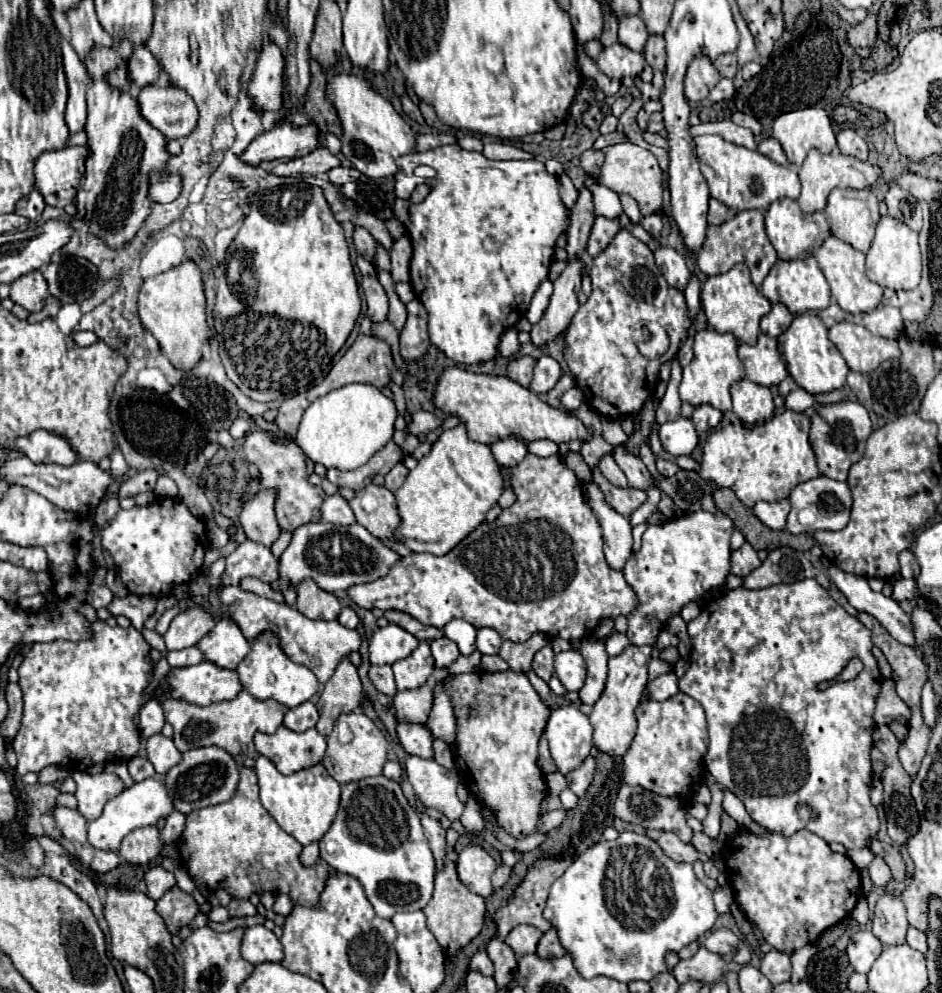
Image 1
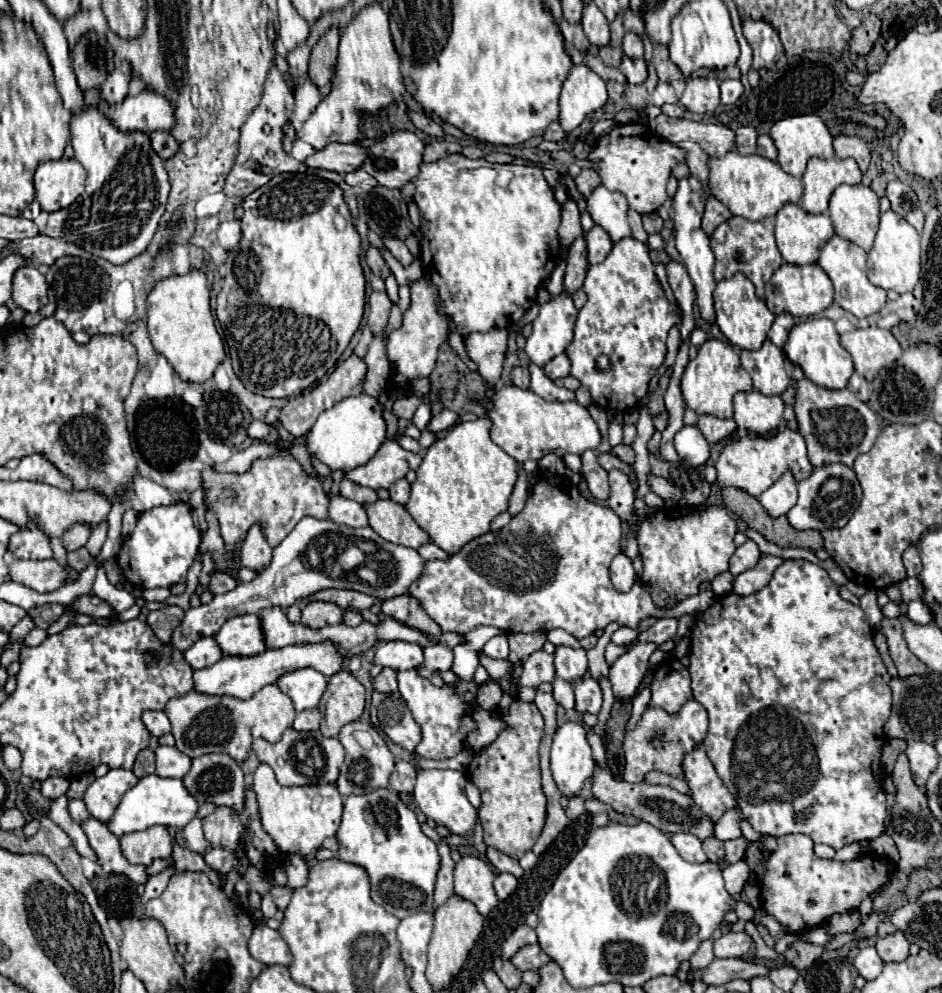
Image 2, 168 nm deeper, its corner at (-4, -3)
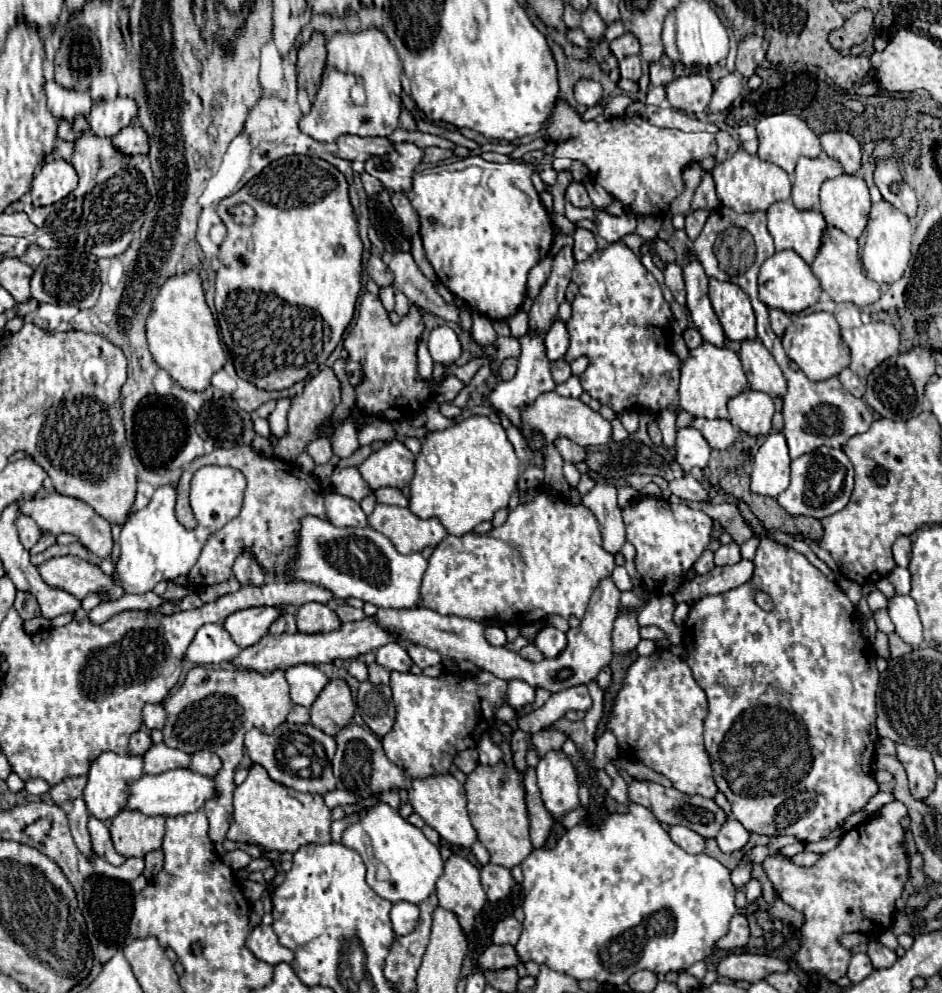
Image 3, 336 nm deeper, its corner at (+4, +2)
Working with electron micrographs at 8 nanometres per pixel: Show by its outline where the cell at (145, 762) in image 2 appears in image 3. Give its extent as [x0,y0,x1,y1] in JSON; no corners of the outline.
[130,731,152,755]

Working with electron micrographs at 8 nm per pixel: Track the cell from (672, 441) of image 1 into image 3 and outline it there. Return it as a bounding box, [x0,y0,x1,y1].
[676,427,710,473]

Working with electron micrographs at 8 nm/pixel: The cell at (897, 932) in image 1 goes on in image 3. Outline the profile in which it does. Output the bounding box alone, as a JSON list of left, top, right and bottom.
[868,941,898,969]

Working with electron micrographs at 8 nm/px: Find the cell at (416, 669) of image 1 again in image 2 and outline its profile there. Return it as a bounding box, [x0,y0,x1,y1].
[398,668,474,760]

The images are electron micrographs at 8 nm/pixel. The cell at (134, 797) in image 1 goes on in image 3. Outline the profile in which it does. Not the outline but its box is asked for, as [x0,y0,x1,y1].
[126,769,216,815]

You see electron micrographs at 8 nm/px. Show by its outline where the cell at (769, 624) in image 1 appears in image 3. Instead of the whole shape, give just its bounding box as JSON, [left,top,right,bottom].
[686,537,878,841]

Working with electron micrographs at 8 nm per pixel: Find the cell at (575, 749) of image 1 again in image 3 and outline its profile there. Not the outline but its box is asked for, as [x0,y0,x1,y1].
[536,751,580,821]

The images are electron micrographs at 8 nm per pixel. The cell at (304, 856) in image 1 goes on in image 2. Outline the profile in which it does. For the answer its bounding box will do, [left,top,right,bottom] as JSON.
[286,856,310,890]

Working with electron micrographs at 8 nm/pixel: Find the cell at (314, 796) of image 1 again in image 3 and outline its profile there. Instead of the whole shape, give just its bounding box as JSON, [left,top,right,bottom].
[228,765,332,853]

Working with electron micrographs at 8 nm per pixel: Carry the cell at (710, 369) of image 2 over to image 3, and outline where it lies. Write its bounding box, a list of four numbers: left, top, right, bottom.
[680,343,748,419]

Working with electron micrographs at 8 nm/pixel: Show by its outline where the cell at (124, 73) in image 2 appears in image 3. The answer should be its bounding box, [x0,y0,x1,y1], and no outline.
[44,63,94,121]

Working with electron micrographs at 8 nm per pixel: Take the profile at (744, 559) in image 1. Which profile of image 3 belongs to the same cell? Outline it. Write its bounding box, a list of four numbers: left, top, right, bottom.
[714,543,740,565]

